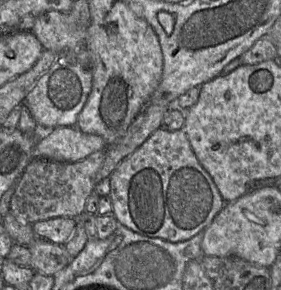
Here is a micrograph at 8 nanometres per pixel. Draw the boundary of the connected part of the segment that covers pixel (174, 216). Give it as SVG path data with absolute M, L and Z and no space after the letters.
M157 129L110 175L112 215L119 224L151 238L172 243L203 231L225 205L211 176L199 163L183 129Z

